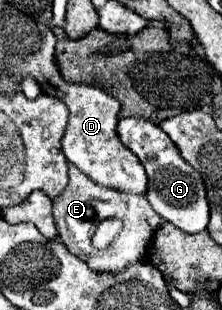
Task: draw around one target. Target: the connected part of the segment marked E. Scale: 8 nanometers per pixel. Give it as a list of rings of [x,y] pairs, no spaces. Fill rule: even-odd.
[[[70,164],[70,170],[68,170],[68,178],[70,180],[68,180],[66,190],[52,200],[58,236],[66,244],[66,248],[72,254],[76,254],[80,260],[90,264],[90,268],[96,270],[96,272],[108,272],[108,274],[122,272],[130,264],[140,262],[146,254],[146,248],[148,248],[156,228],[160,226],[160,220],[162,220],[150,208],[146,196],[134,196],[134,194],[124,194],[124,192],[118,192],[118,190],[102,188],[100,184],[94,184],[88,176],[78,172],[78,168],[74,168],[72,164]],[[106,218],[120,218],[122,224],[124,224],[122,232],[110,244],[110,248],[94,250],[92,236],[94,236],[100,220],[106,220]]]

